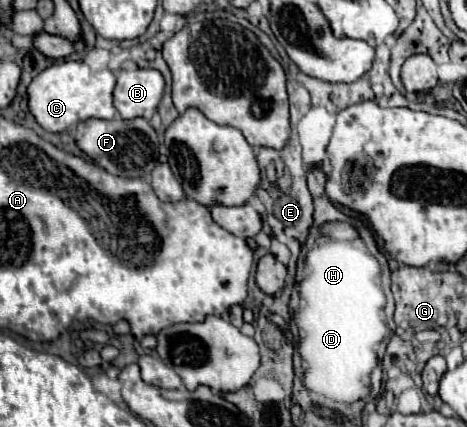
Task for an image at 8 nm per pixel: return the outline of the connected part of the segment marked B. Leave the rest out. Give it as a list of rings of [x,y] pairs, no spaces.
[[[121,70],[117,72],[117,86],[113,92],[113,104],[119,112],[121,118],[145,118],[149,120],[153,116],[153,112],[157,110],[157,104],[163,96],[163,88],[165,88],[165,80],[157,70]]]

